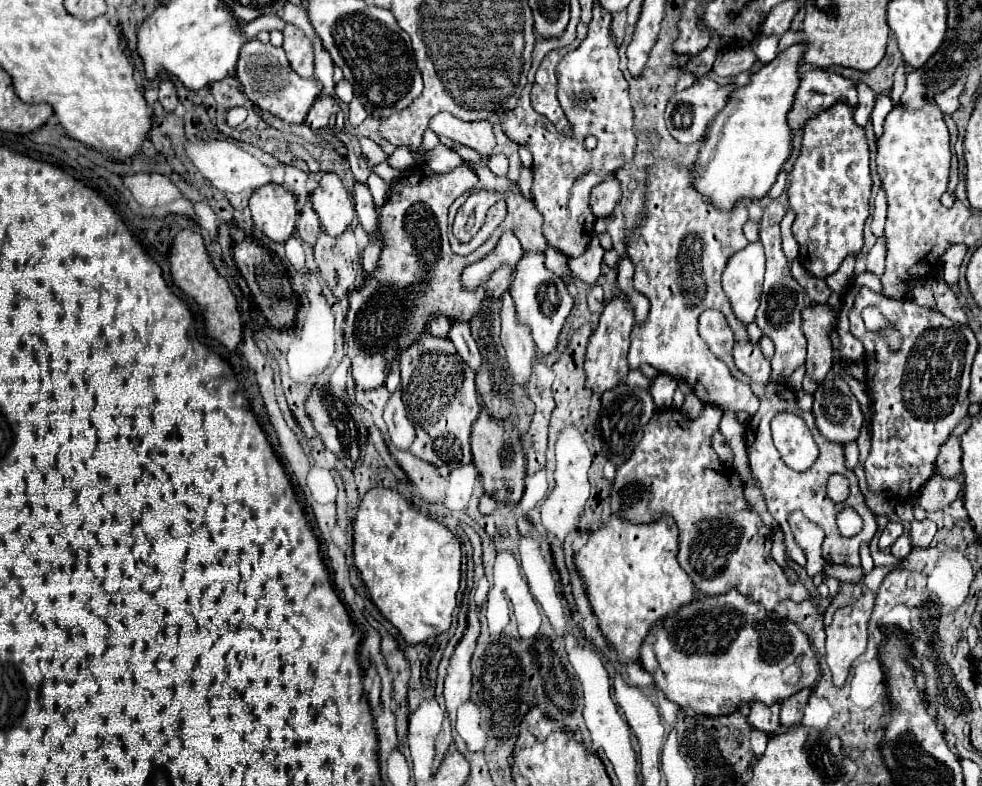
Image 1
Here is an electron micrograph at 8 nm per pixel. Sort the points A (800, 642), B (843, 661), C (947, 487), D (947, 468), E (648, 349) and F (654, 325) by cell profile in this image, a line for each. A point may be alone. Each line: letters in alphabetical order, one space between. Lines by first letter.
A
B
C
D
E F

